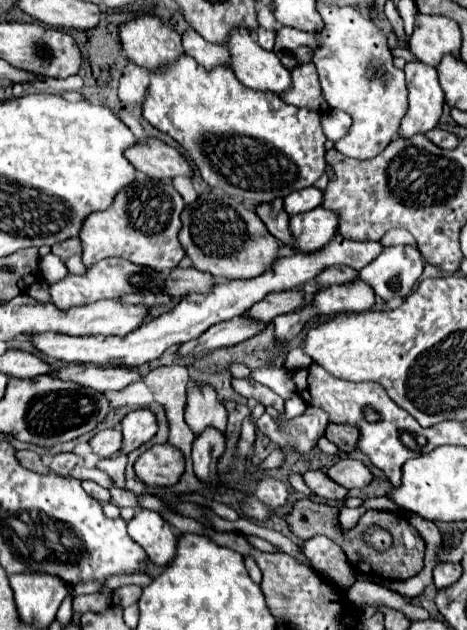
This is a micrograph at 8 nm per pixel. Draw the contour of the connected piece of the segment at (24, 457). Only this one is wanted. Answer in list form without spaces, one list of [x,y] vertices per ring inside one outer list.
[[[16,450],[16,460],[34,472],[48,472],[48,468],[42,464],[40,456],[34,450]]]

